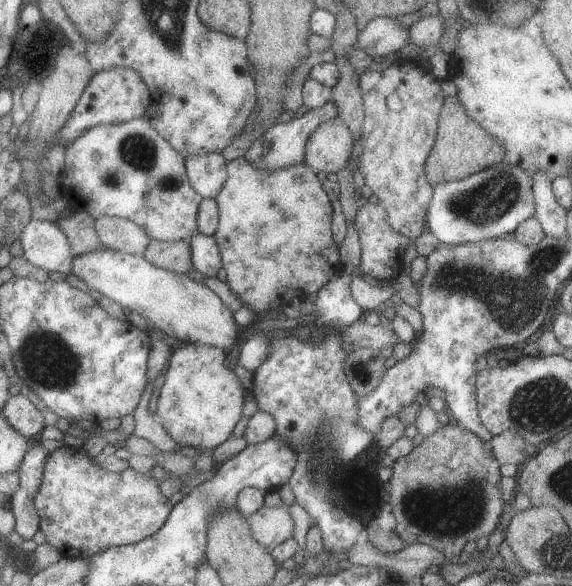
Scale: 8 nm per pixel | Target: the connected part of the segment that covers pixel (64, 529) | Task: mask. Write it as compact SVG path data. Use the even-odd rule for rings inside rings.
M65 447L53 451L46 464L41 490L35 504L41 518L40 528L46 540L59 548L65 557L95 556L107 548L137 544L161 530L170 518L174 505L159 488L160 482L134 469L114 473L104 468L101 458L89 456L82 447Z

